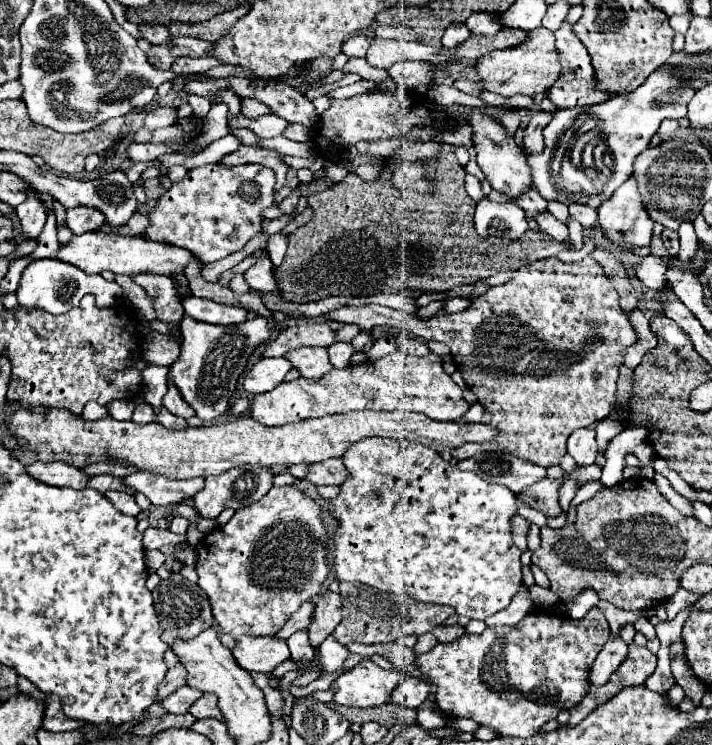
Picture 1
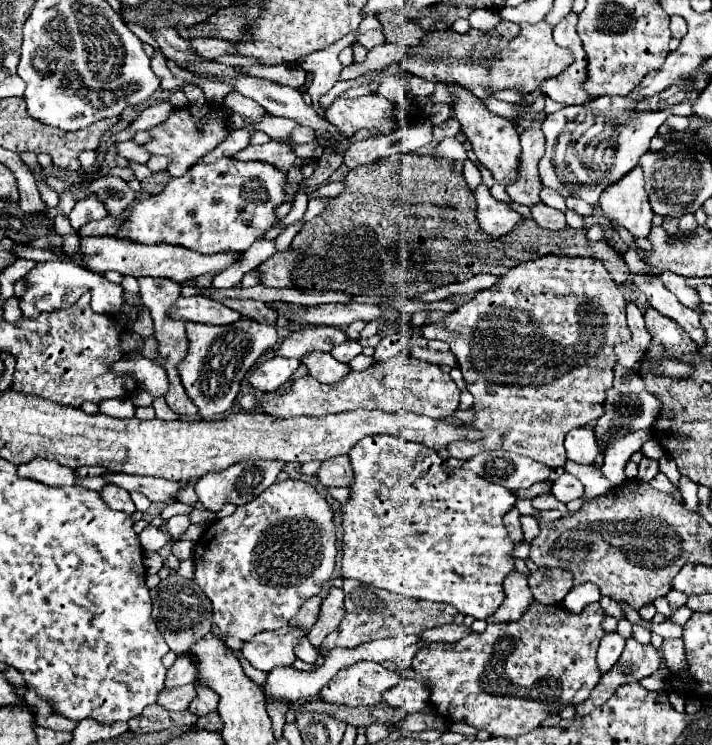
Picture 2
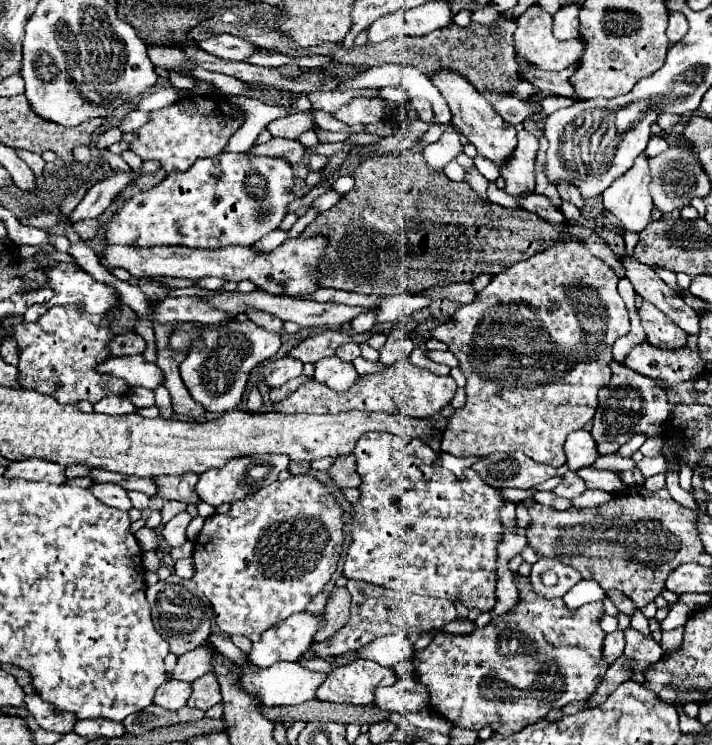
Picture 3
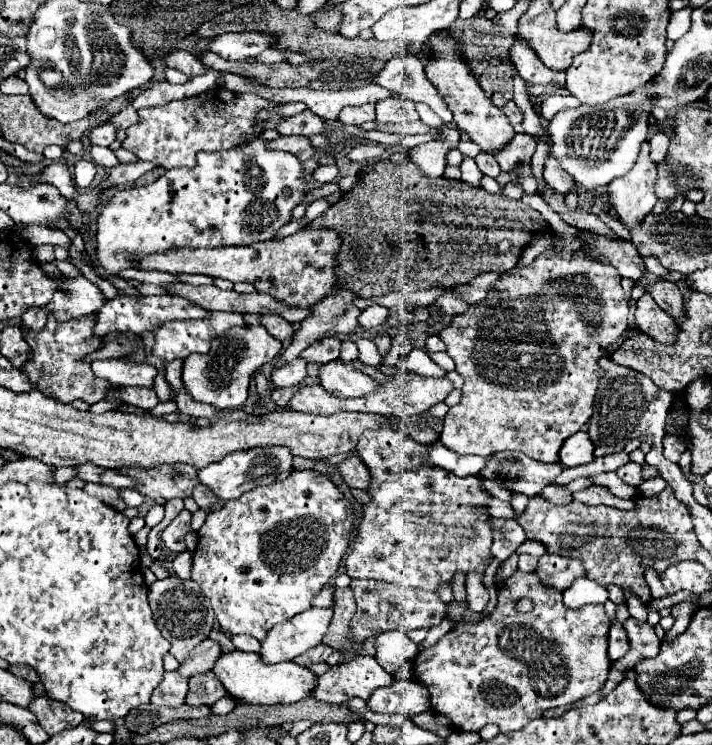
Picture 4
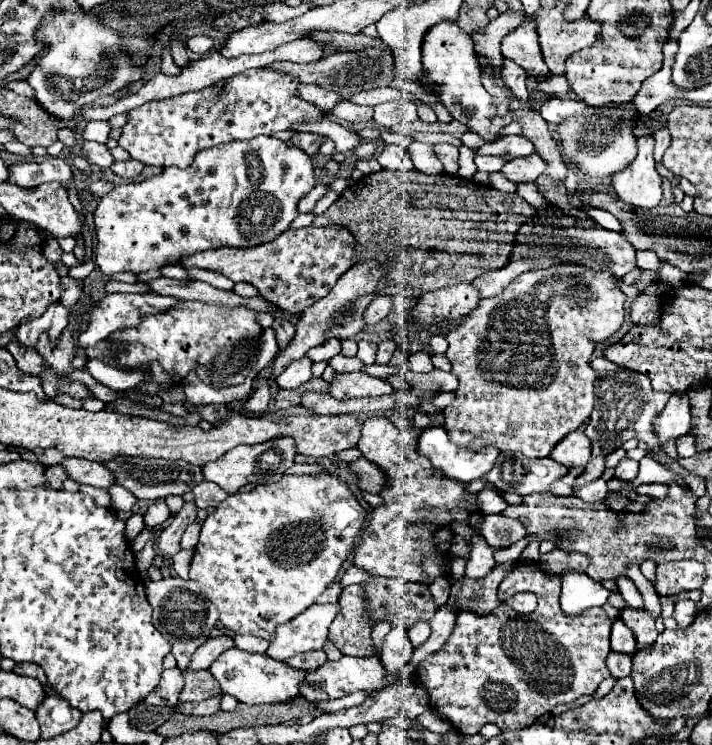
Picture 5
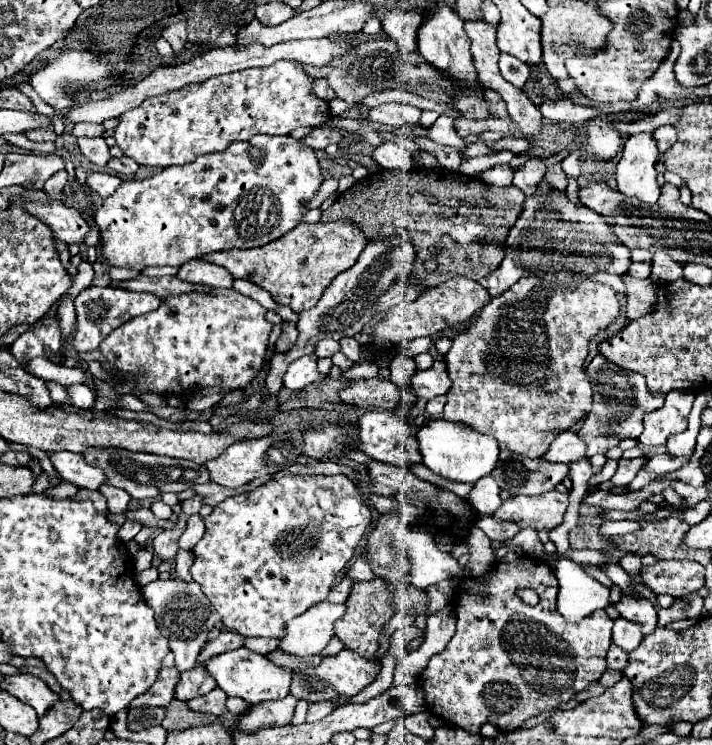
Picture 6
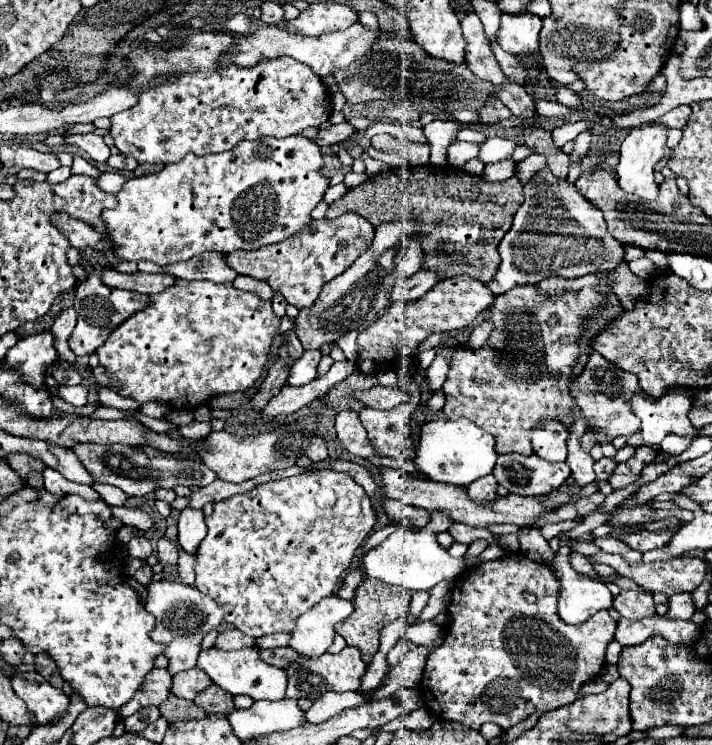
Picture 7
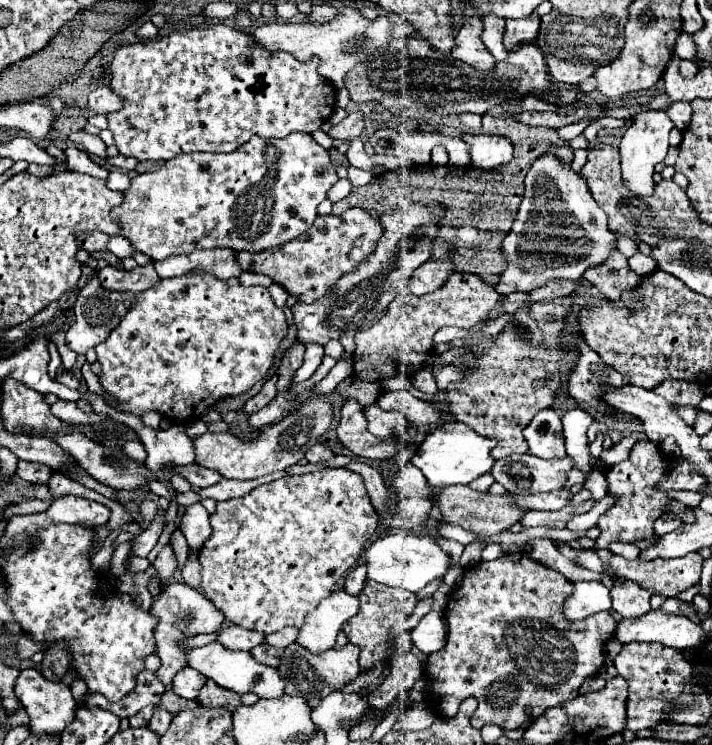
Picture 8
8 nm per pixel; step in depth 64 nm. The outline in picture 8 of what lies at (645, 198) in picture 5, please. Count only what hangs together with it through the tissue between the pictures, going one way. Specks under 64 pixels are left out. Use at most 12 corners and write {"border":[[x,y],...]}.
{"border":[[666,110],[632,114],[620,142],[622,178],[650,196],[674,122]]}

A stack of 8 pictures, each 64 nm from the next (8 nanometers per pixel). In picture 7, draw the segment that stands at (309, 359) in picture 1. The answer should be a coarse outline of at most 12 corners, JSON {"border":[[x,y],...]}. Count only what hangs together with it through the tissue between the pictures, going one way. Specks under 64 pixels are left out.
{"border":[[402,388],[356,392],[366,406],[392,410],[408,402]]}

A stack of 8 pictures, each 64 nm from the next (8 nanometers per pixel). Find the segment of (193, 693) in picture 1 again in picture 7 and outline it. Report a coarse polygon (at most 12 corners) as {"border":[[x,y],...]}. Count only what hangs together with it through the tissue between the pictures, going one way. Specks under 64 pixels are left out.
{"border":[[152,670],[144,688],[120,708],[128,718],[144,706],[160,706],[168,698],[172,676]]}

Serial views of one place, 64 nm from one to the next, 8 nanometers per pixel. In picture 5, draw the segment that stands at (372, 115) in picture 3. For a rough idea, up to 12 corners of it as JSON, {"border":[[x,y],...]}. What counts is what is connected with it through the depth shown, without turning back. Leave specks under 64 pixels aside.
{"border":[[348,100],[334,106],[332,116],[346,122],[366,122],[372,118],[370,106]]}

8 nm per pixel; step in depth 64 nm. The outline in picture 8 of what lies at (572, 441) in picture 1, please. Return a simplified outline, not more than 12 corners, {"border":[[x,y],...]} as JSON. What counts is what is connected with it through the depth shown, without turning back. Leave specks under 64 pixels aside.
{"border":[[552,408],[524,428],[530,454],[564,458],[562,422]]}

